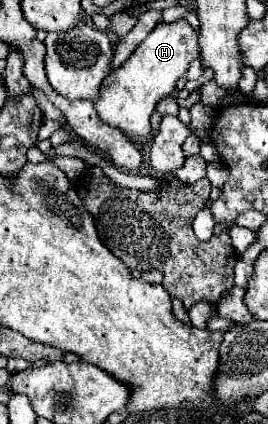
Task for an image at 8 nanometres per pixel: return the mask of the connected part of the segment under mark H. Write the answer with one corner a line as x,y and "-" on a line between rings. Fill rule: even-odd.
175,20
171,24
159,22
137,50
103,80
99,98
95,100
101,106
103,122
125,134
135,134
137,140
149,138
153,132
151,116
155,104
175,90
177,80
185,76
189,62
195,58
199,58
197,32
187,24
187,20

